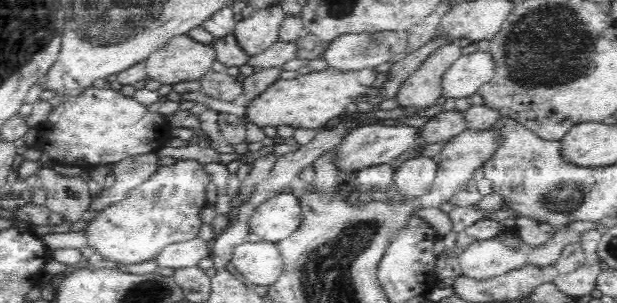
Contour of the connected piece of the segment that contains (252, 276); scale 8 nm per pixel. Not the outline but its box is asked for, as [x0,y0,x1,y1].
[229,242,284,286]

